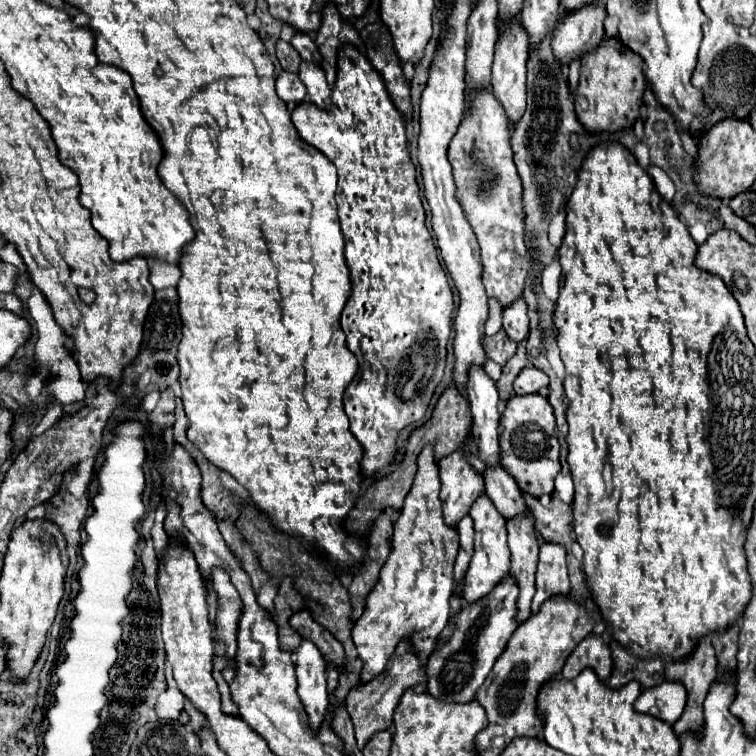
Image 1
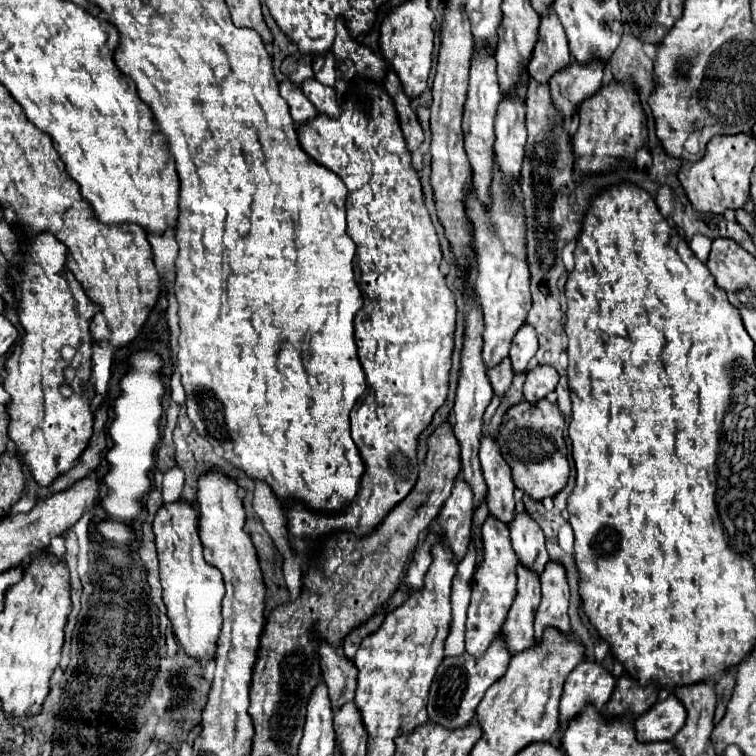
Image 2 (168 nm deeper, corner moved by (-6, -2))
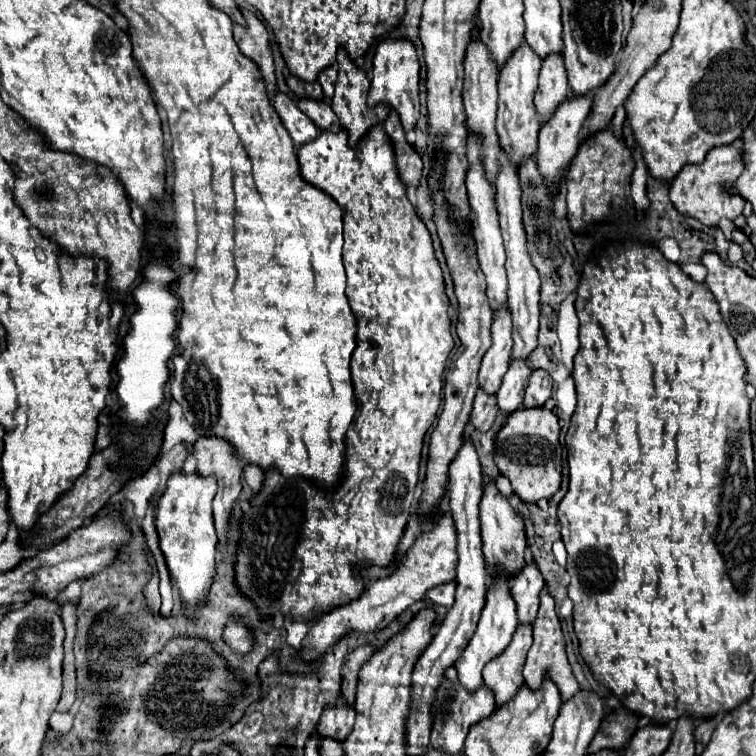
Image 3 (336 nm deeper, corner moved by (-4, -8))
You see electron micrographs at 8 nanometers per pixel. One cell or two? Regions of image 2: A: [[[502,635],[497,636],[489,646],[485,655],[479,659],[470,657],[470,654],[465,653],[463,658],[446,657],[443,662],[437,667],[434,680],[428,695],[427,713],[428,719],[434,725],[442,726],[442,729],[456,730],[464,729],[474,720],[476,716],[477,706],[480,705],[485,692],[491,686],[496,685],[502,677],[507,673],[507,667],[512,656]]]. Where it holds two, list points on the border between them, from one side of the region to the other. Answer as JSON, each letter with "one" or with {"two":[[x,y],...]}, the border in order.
{"A":"one"}

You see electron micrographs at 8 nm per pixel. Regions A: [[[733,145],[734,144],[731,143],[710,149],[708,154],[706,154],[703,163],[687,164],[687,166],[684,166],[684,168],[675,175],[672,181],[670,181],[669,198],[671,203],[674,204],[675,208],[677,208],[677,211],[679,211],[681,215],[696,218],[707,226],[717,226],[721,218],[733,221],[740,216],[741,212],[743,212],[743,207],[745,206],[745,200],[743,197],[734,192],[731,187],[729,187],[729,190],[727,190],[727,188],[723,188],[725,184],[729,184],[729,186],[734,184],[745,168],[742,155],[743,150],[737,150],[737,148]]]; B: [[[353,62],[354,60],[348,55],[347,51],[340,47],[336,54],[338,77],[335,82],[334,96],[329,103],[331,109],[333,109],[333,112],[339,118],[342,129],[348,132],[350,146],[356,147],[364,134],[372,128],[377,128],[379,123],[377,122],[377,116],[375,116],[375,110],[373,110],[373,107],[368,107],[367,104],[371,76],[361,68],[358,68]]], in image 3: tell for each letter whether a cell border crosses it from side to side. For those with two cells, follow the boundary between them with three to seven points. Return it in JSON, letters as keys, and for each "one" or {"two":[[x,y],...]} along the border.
{"A":"one","B":"one"}

